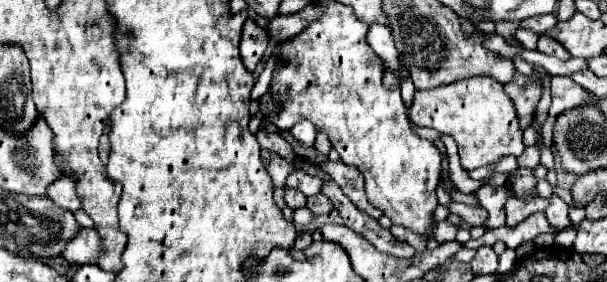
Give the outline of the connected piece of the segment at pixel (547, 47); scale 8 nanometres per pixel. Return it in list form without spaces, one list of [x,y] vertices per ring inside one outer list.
[[[539,37],[539,43],[537,43],[537,51],[541,51],[541,53],[549,53],[549,55],[553,55],[553,57],[561,57],[561,59],[569,59],[571,55],[567,53],[567,49],[561,45],[561,43],[557,43],[555,39],[551,39],[551,37]]]

